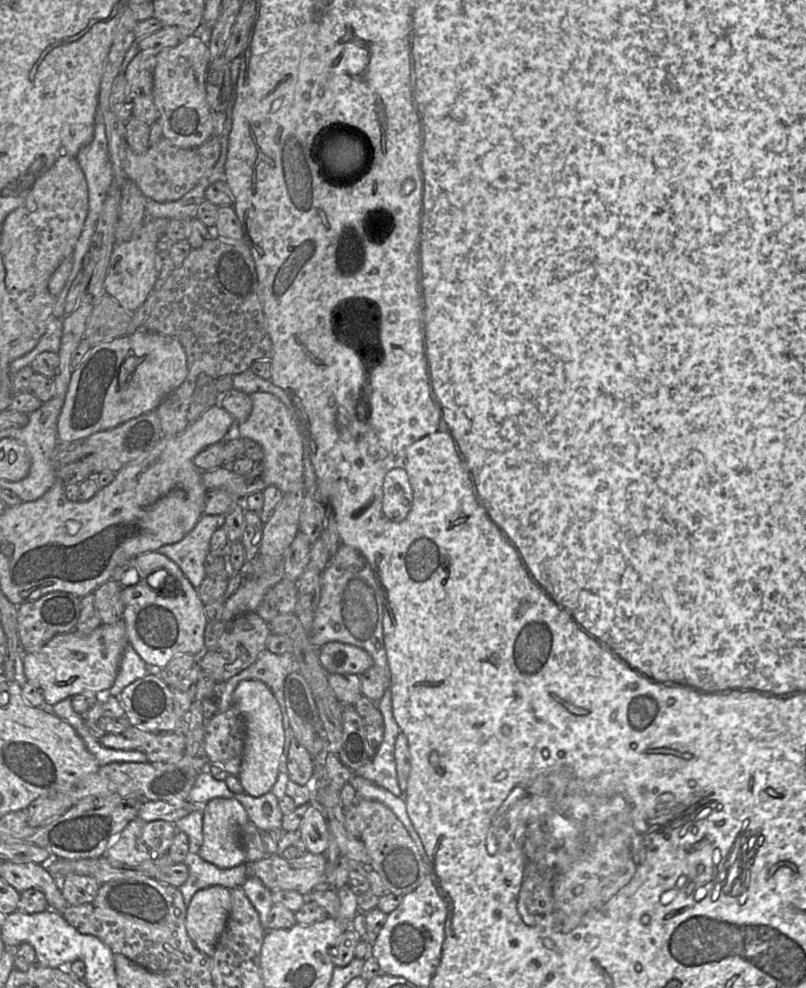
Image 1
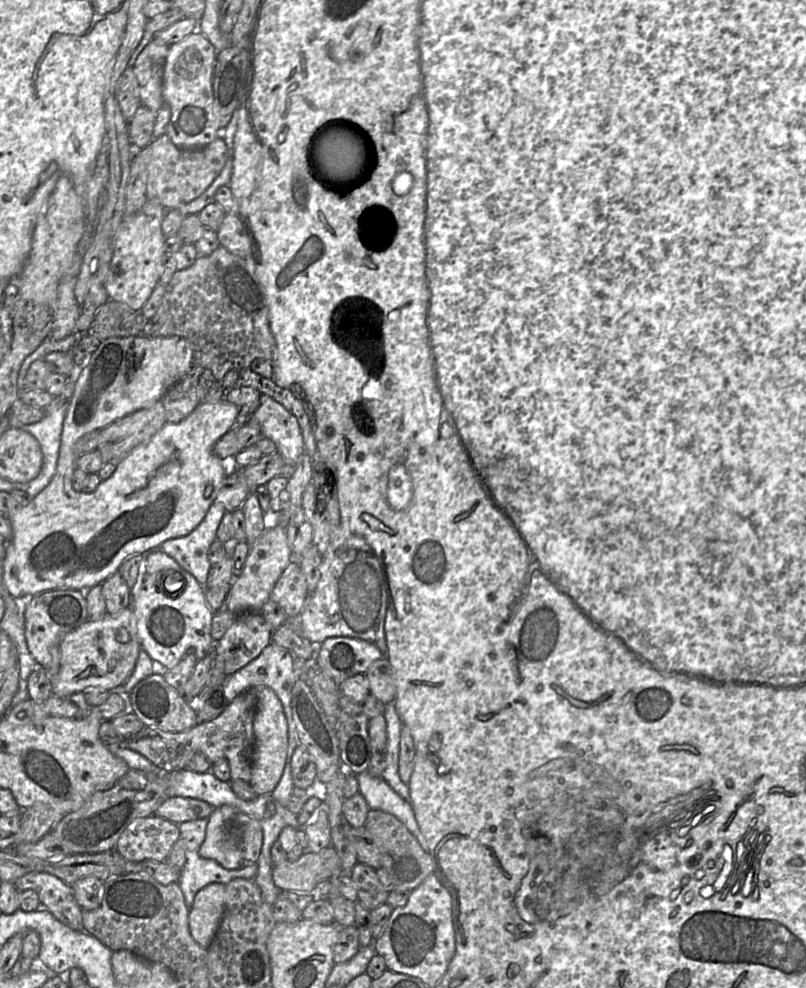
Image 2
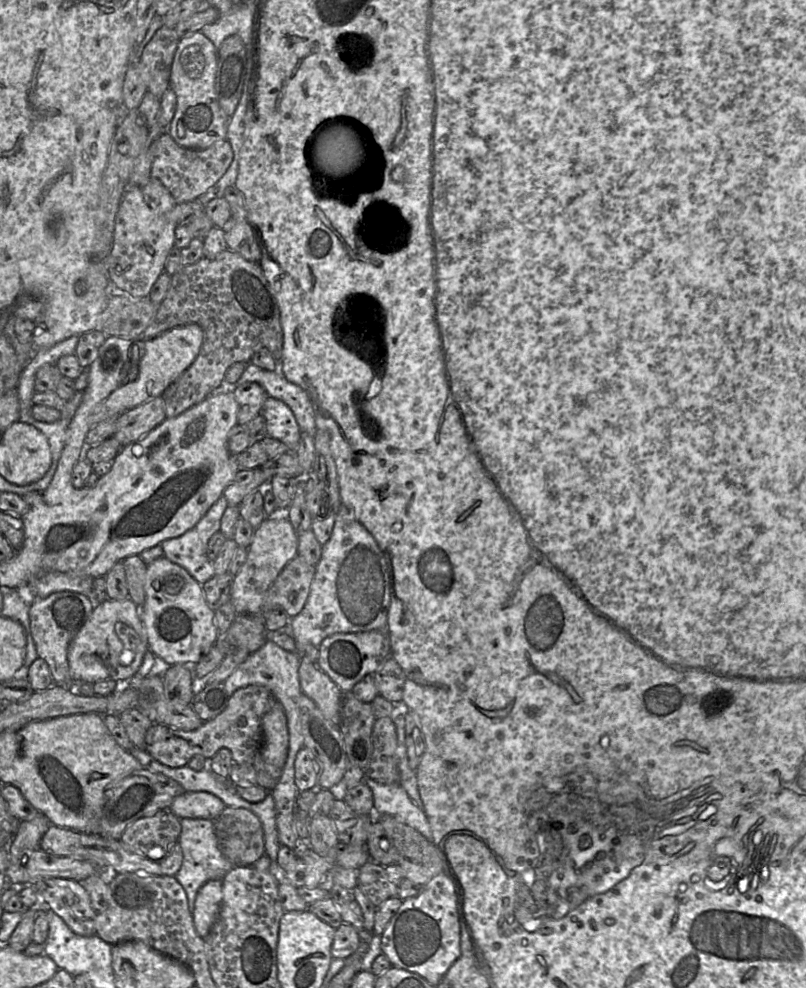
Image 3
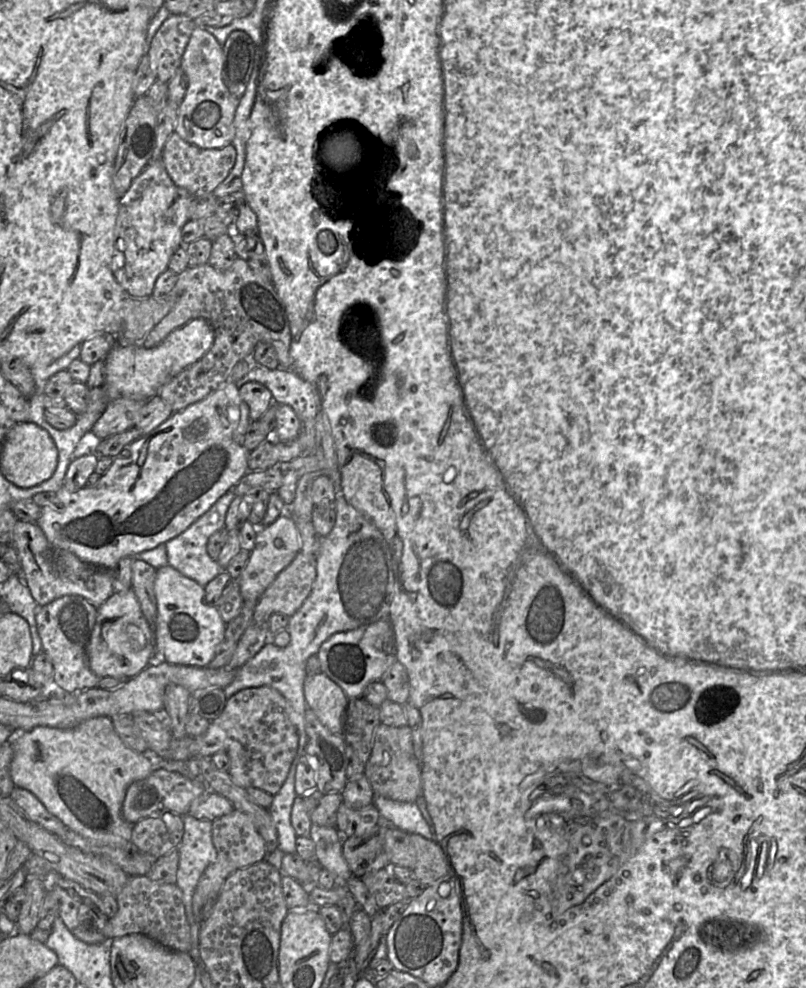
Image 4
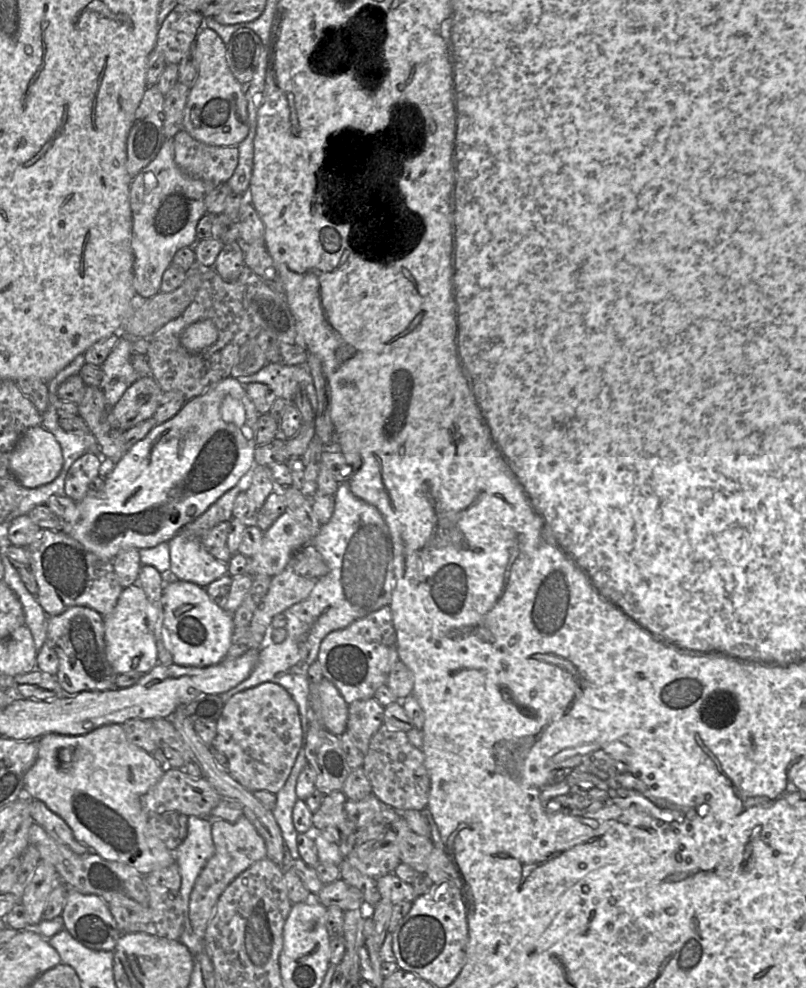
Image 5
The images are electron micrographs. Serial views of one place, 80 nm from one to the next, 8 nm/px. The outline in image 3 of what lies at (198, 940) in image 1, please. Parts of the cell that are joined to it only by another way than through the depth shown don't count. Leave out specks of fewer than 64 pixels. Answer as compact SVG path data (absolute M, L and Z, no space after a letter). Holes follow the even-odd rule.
M209 880L198 891L192 918L197 934L203 939L218 918L222 898L221 880Z

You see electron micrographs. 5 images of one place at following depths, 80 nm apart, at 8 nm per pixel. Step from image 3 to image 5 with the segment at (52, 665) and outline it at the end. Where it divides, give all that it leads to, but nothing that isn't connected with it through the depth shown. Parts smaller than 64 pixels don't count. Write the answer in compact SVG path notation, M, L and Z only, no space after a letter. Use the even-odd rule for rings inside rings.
M73 606L61 614L48 617L47 639L52 642L59 658L55 676L68 694L116 689L117 674L106 656L104 617L97 611Z

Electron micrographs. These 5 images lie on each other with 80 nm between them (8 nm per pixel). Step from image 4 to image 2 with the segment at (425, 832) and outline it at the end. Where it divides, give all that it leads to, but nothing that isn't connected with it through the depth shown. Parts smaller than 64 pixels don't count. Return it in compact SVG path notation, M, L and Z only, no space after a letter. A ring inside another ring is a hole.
M367 770L356 774L359 792L370 809L382 810L394 815L415 836L421 847L428 852L411 804L396 793L382 778L373 777Z

